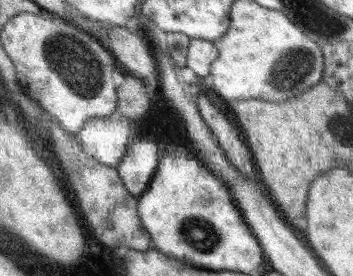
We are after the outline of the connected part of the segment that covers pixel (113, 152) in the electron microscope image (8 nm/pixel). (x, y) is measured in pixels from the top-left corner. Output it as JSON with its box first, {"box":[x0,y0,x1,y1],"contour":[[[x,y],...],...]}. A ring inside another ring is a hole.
{"box":[77,112,131,167],"contour":[[[115,112],[106,118],[93,118],[87,121],[77,134],[83,149],[95,161],[109,167],[116,167],[127,153],[131,137],[131,120]]]}

